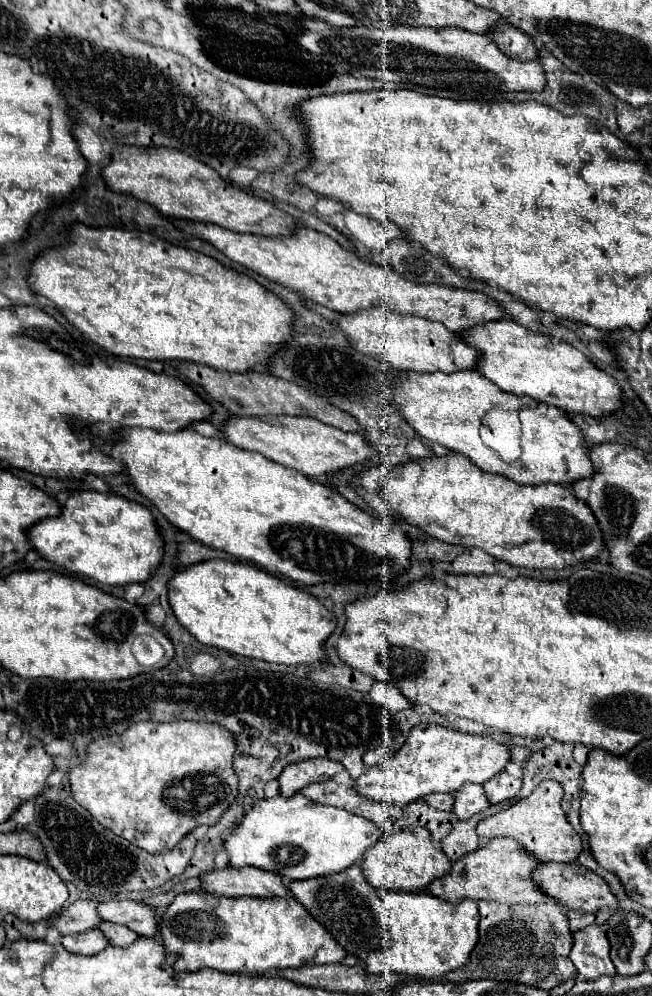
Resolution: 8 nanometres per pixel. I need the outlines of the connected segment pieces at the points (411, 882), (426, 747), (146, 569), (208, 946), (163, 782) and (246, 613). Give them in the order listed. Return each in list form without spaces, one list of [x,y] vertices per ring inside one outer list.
[[[409,826],[401,832],[387,834],[381,842],[369,848],[361,860],[363,874],[375,888],[389,892],[419,892],[435,878],[443,878],[451,870],[451,860],[443,854],[441,846],[431,840],[431,832],[421,826]]]
[[[417,724],[409,732],[403,748],[393,758],[369,768],[353,782],[353,788],[369,800],[407,806],[431,792],[457,792],[465,784],[485,784],[495,778],[495,774],[501,774],[509,762],[509,746],[495,742],[493,738],[461,734],[439,724]]]
[[[79,490],[69,494],[69,498],[61,502],[59,516],[43,518],[41,522],[29,526],[25,534],[33,550],[45,560],[71,572],[73,576],[89,578],[95,584],[103,586],[125,586],[133,582],[145,582],[149,574],[159,566],[163,556],[163,542],[157,534],[155,520],[145,506],[139,506],[121,496],[107,496],[95,490]]]
[[[201,892],[179,894],[159,924],[167,952],[179,954],[175,970],[213,968],[233,974],[269,974],[273,970],[339,964],[347,952],[293,898],[223,898]]]
[[[193,720],[137,722],[123,734],[95,740],[87,750],[85,760],[71,766],[69,782],[73,798],[105,828],[147,852],[163,852],[171,850],[197,826],[215,826],[225,810],[237,800],[237,774],[233,770],[235,750],[235,736],[219,724]]]
[[[205,560],[177,570],[167,590],[179,624],[205,646],[275,664],[325,662],[321,646],[335,630],[335,616],[309,592],[269,572],[233,560]]]

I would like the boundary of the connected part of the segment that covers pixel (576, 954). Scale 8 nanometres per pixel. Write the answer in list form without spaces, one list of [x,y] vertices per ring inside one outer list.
[[[591,924],[583,930],[577,930],[573,934],[573,950],[571,950],[571,962],[577,968],[577,978],[579,980],[595,980],[599,976],[615,976],[617,970],[609,958],[609,940],[605,936],[605,932],[601,930],[601,926]]]

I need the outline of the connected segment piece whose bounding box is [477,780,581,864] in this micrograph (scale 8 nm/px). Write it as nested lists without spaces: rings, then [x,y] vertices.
[[[543,780],[527,798],[521,798],[499,814],[481,820],[477,826],[477,834],[485,840],[493,840],[499,836],[515,838],[529,854],[533,854],[541,862],[575,862],[581,852],[581,838],[567,822],[565,812],[561,810],[561,800],[563,786],[559,786],[557,780]]]

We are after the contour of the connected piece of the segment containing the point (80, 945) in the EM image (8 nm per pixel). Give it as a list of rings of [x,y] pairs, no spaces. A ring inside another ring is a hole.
[[[95,928],[95,930],[87,930],[83,934],[63,936],[63,946],[75,954],[99,954],[101,950],[105,950],[109,946],[109,940],[99,928]]]

